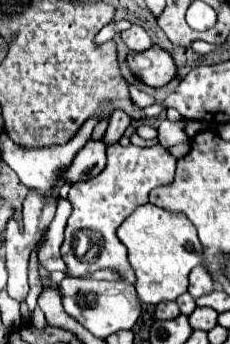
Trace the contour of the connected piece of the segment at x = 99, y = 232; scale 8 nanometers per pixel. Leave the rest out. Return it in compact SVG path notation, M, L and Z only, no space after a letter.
M155 144L151 148L139 146L107 146L107 166L95 178L87 178L79 184L73 184L69 190L69 202L73 212L65 226L65 240L61 244L61 256L71 272L71 276L87 276L101 268L115 268L133 282L135 274L129 268L127 248L117 238L117 228L121 222L139 206L147 204L147 196L153 188L171 184L175 178L177 160Z

